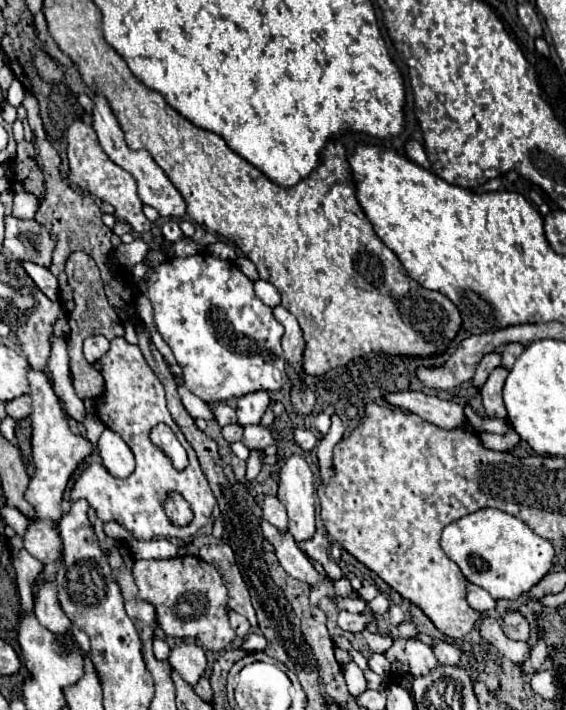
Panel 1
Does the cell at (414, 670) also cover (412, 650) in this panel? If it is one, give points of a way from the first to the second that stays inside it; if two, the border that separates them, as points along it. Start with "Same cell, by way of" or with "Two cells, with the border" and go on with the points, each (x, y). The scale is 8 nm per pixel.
Same cell, by way of (417, 660)

